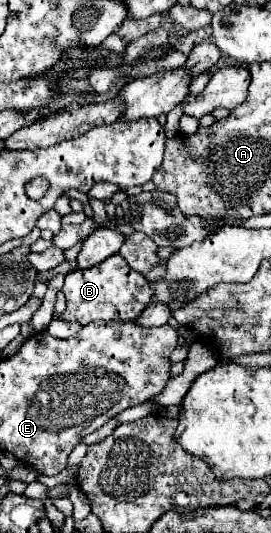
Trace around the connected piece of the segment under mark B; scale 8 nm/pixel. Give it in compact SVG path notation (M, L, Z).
M118 253L108 257L96 267L90 269L76 269L66 275L64 281L64 293L68 299L68 305L58 319L64 321L78 321L82 325L90 321L134 321L146 305L152 301L152 289L146 281L146 277L134 269L128 267L124 257Z

